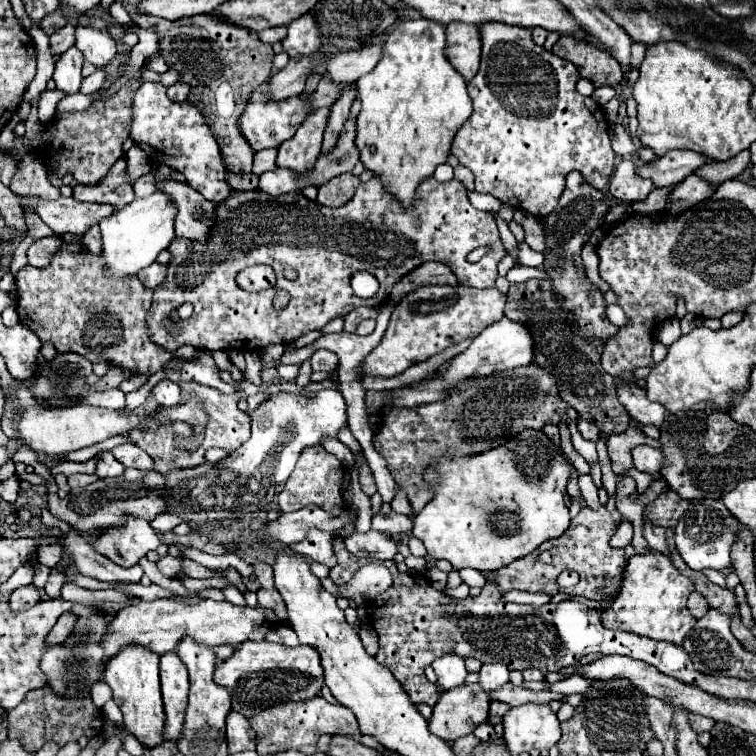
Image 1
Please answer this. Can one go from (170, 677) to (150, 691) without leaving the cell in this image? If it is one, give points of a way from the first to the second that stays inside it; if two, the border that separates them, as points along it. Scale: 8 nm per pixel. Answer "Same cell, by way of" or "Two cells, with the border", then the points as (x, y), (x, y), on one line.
Two cells, with the border (160, 658), (160, 686), (162, 691), (162, 702), (164, 705), (166, 715), (166, 723), (164, 726), (163, 735), (166, 740)

